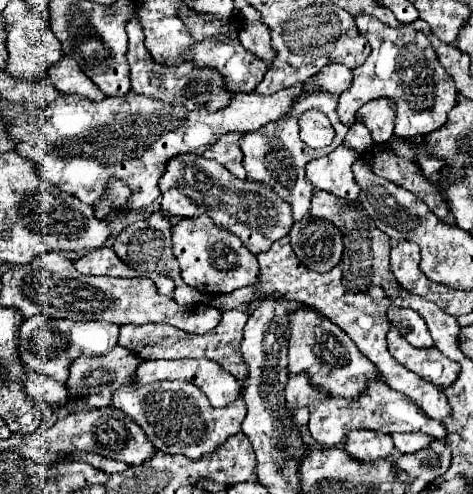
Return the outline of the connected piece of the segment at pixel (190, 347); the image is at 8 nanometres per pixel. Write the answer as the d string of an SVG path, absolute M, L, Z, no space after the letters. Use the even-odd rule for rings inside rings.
M223 311L221 323L203 335L193 335L185 333L173 325L163 325L163 323L151 323L151 325L125 325L121 327L119 333L119 345L127 347L129 351L135 351L139 359L149 361L149 359L181 359L181 357L195 357L195 359L213 359L219 365L225 365L227 371L231 371L237 381L245 381L249 375L247 363L243 361L241 355L241 341L243 341L243 327L247 323L247 315L241 311Z

